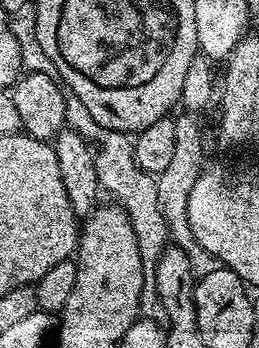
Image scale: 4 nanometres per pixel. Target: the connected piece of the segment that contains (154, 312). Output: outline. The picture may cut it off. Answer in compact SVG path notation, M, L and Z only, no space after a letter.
M68 98L67 125L88 139L92 147L94 168L98 172L101 191L108 193L109 190L116 197L113 198L115 205L121 206L126 212L126 216L130 216L134 236L138 236L138 252L142 256L144 265L144 287L140 297L139 317L161 324L167 323L168 313L156 291L156 261L165 246L169 245L170 235L158 204L155 177L140 169L140 165L136 163L136 157L132 151L133 139L117 130L102 128L102 124L98 124L98 120L94 120L94 116L90 116L90 112L86 112L86 104L82 104L82 100Z

